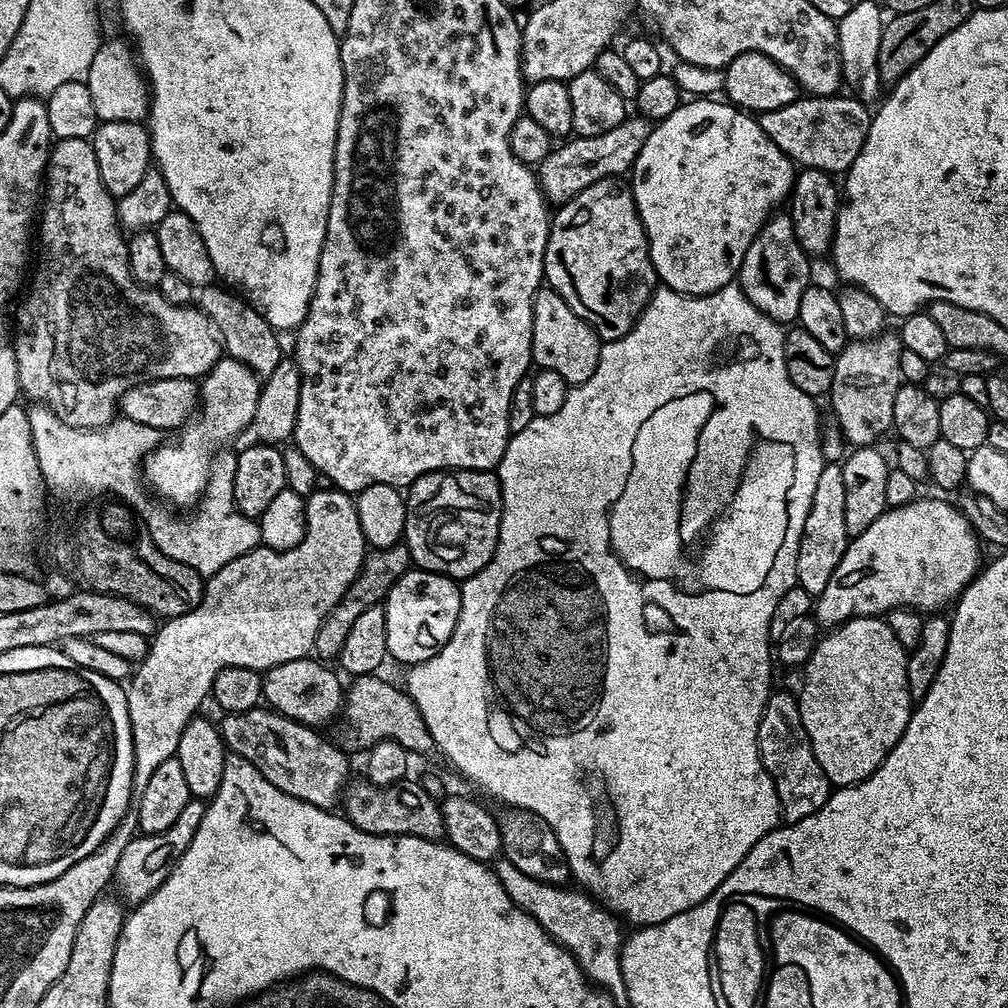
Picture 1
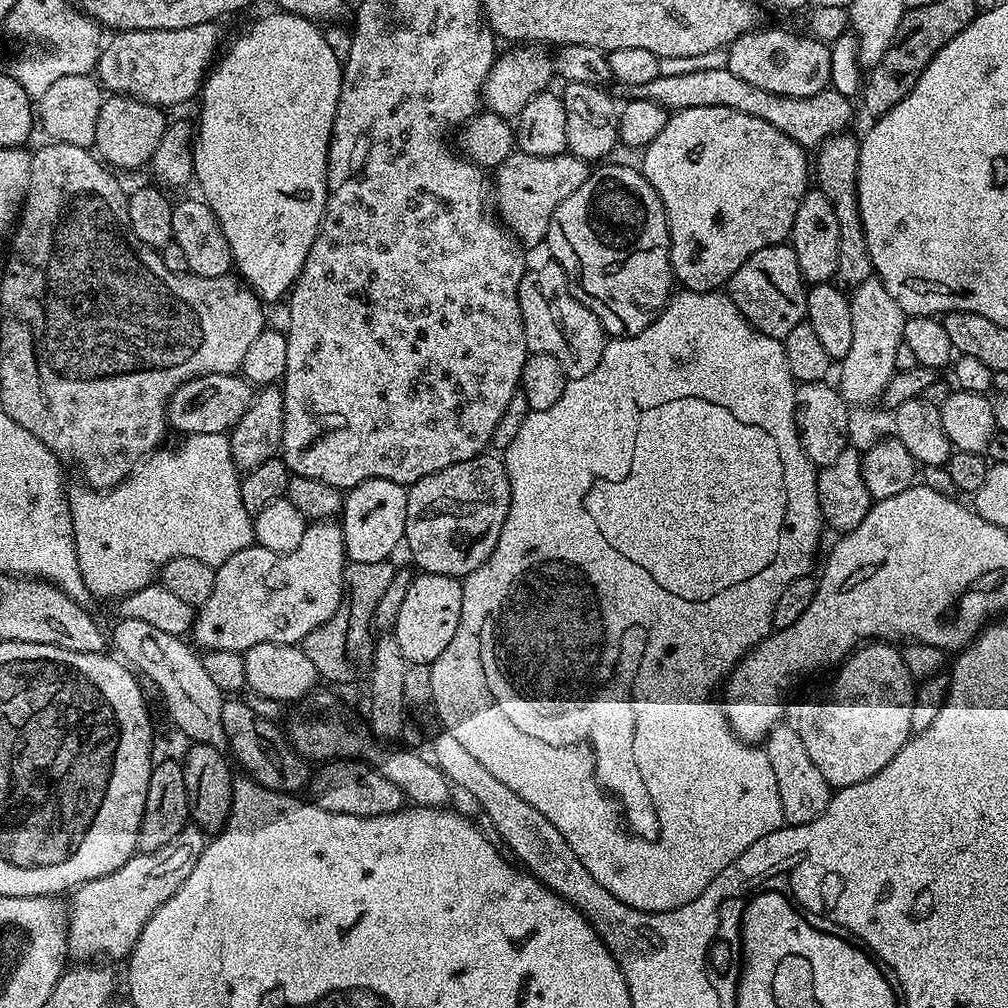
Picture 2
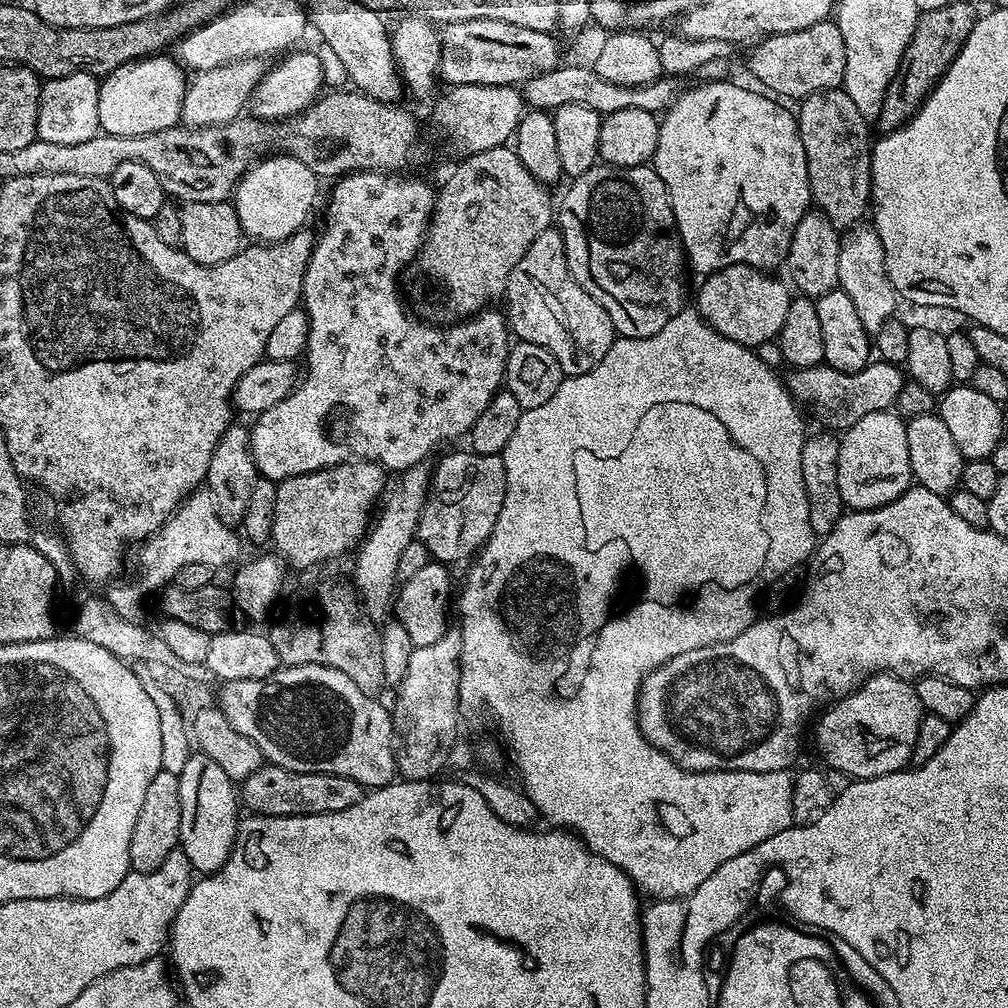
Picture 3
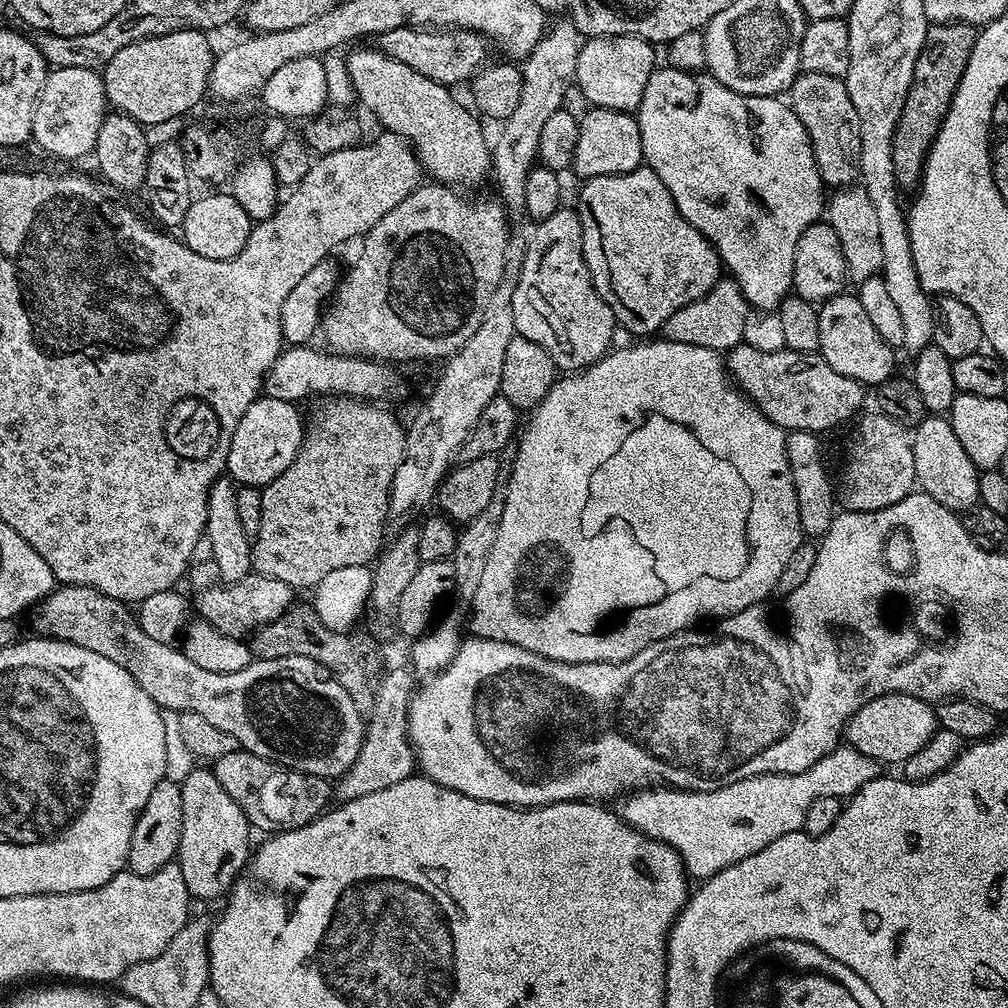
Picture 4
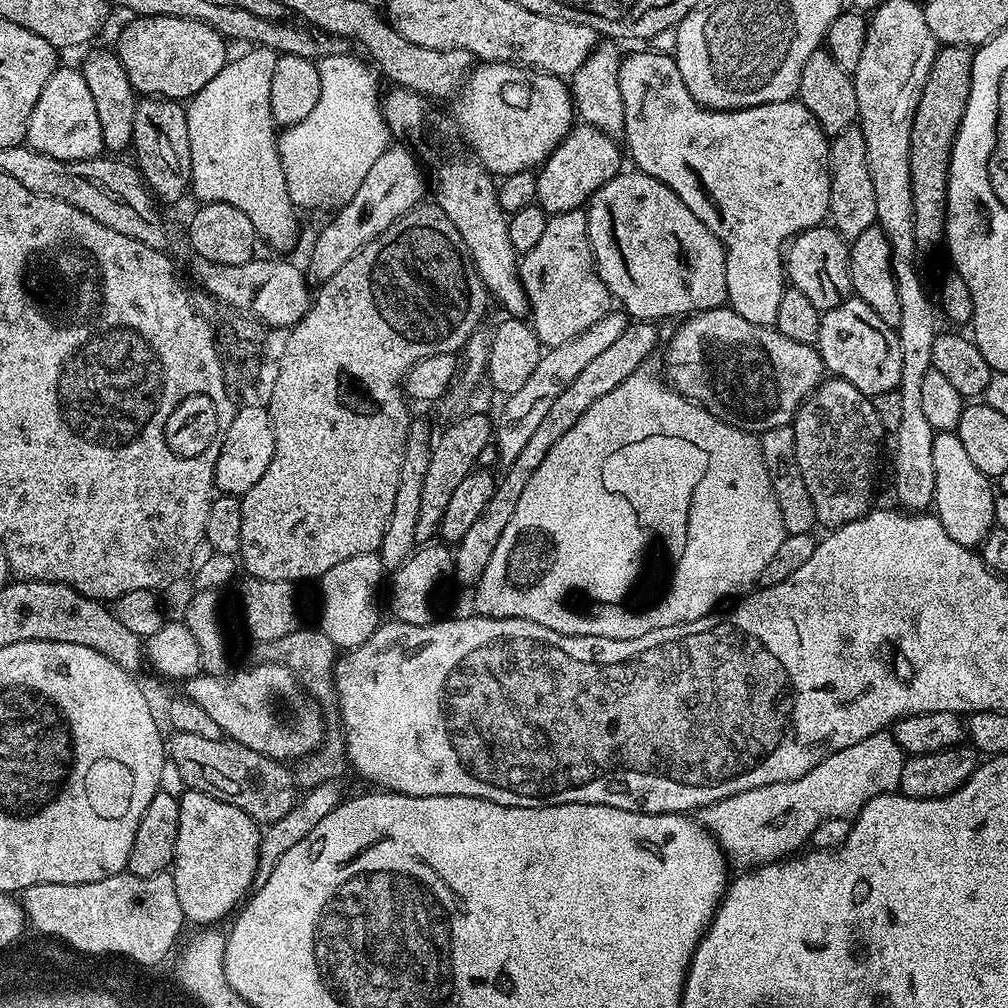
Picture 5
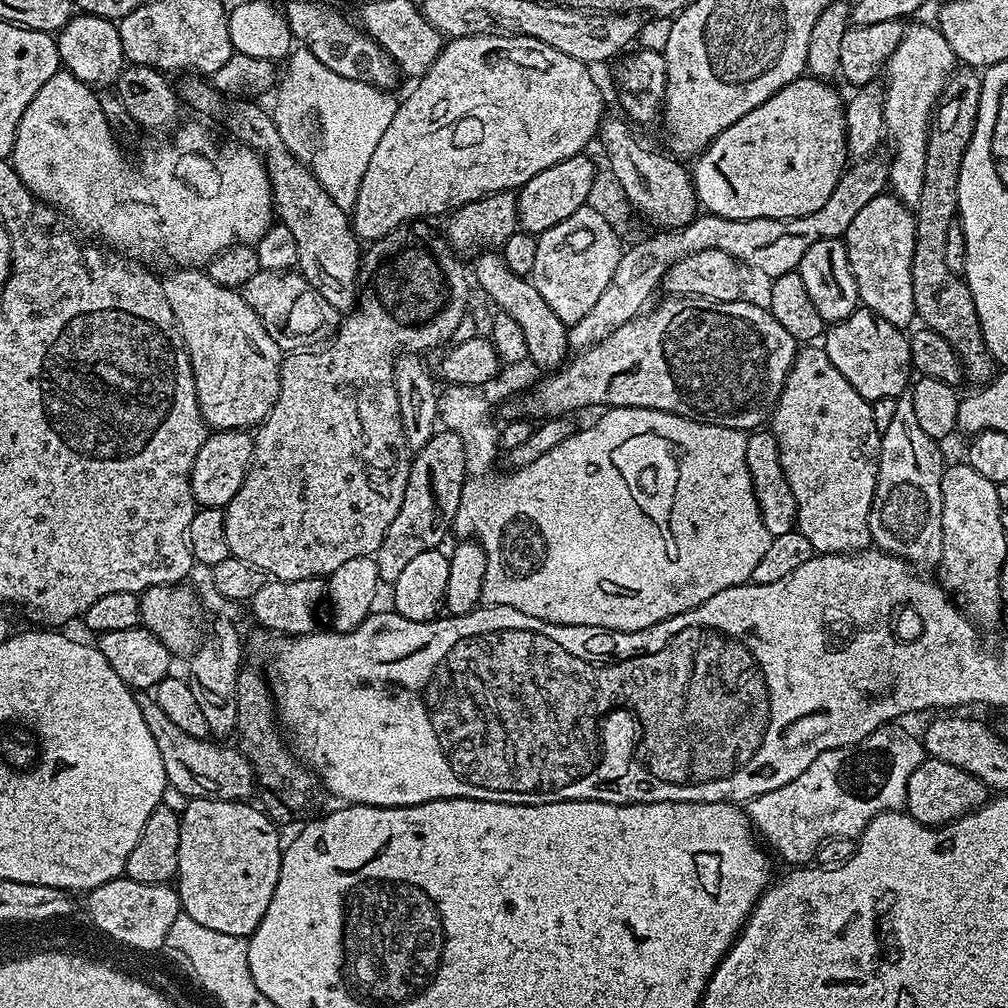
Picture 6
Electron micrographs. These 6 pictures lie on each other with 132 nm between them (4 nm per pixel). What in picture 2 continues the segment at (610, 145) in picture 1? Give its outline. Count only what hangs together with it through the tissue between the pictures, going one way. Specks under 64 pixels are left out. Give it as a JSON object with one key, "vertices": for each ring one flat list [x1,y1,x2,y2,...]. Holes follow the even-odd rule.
{"vertices":[[514,150,494,169,494,208,505,228,521,245,543,245,548,239,550,218,554,210,586,182,589,161,566,151,557,156,535,156]]}

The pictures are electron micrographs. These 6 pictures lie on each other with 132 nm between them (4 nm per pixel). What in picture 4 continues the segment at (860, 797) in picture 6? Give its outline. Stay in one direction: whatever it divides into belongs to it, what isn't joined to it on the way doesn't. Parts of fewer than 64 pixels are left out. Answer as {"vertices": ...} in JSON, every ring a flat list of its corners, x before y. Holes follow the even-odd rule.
{"vertices":[[838,746,814,762,810,770,802,770,793,776,751,776,709,792,684,792,681,788,667,786,641,788,627,797,629,800,618,808,618,812,632,828,676,849,689,877,696,879,697,876,697,881,703,882,726,870,726,866,734,866,734,862,742,862,742,858,750,858,750,854,758,854,758,850,770,846,774,838,801,831,806,810,810,810,810,802,814,802,814,798,850,797,881,772,881,765,866,754]]}

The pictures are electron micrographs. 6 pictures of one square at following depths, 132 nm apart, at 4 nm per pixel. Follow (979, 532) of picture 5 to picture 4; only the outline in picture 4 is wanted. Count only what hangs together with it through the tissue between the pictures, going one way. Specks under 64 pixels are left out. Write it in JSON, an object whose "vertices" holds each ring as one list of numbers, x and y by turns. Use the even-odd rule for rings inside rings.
{"vertices":[[940,414,925,415,924,420,910,437,919,491,925,492,930,498,934,498,934,502,946,506,957,514,963,514,968,509,977,507,980,498,978,494,980,472,974,466,974,462,970,462,962,442,958,442,958,434,954,434,951,419]]}

